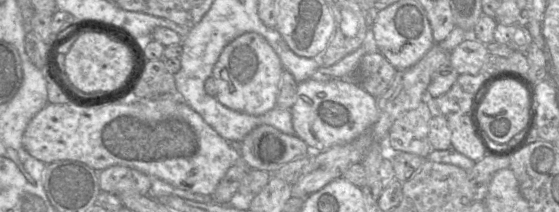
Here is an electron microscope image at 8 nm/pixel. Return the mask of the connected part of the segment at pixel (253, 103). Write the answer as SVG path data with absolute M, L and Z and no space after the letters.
M255 32L245 33L223 49L213 68L216 98L232 110L263 115L276 107L283 71L280 58L264 37Z

